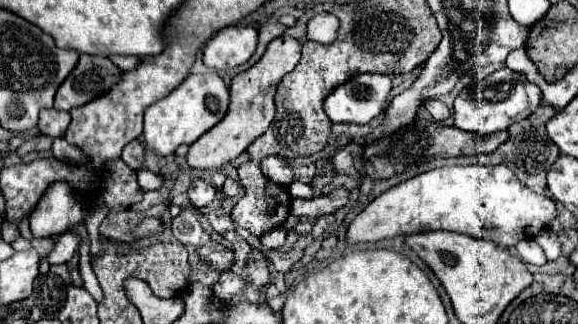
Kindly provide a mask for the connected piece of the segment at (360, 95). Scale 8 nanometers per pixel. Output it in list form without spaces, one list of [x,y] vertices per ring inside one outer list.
[[[356,74],[336,86],[322,102],[332,122],[368,124],[382,112],[382,102],[390,94],[392,84],[386,74]]]

